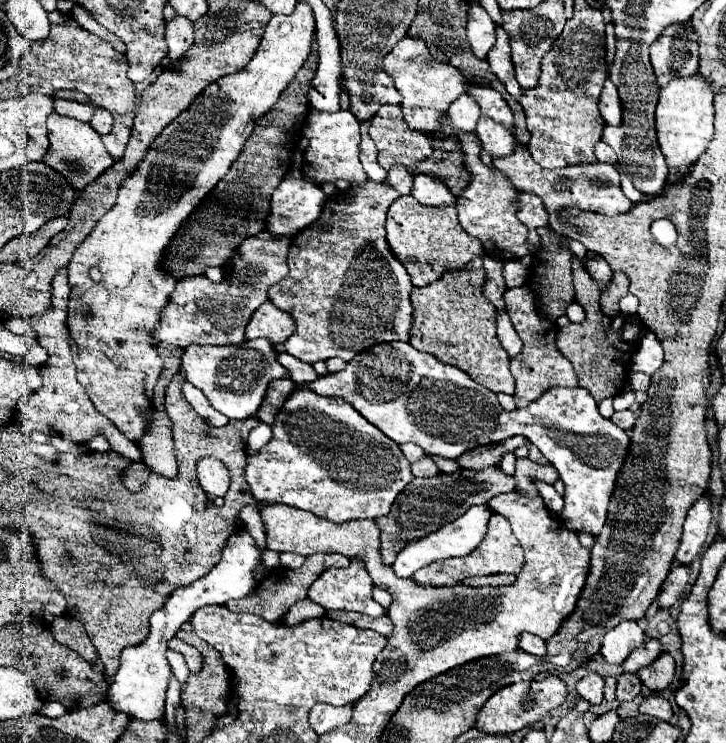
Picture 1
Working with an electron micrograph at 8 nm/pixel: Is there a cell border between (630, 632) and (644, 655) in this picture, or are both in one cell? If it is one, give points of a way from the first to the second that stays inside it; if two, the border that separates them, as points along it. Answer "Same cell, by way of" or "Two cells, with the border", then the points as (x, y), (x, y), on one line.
Two cells, with the border (621, 665), (629, 657), (629, 654), (633, 653), (633, 650), (636, 650), (639, 646), (644, 645), (646, 637)

